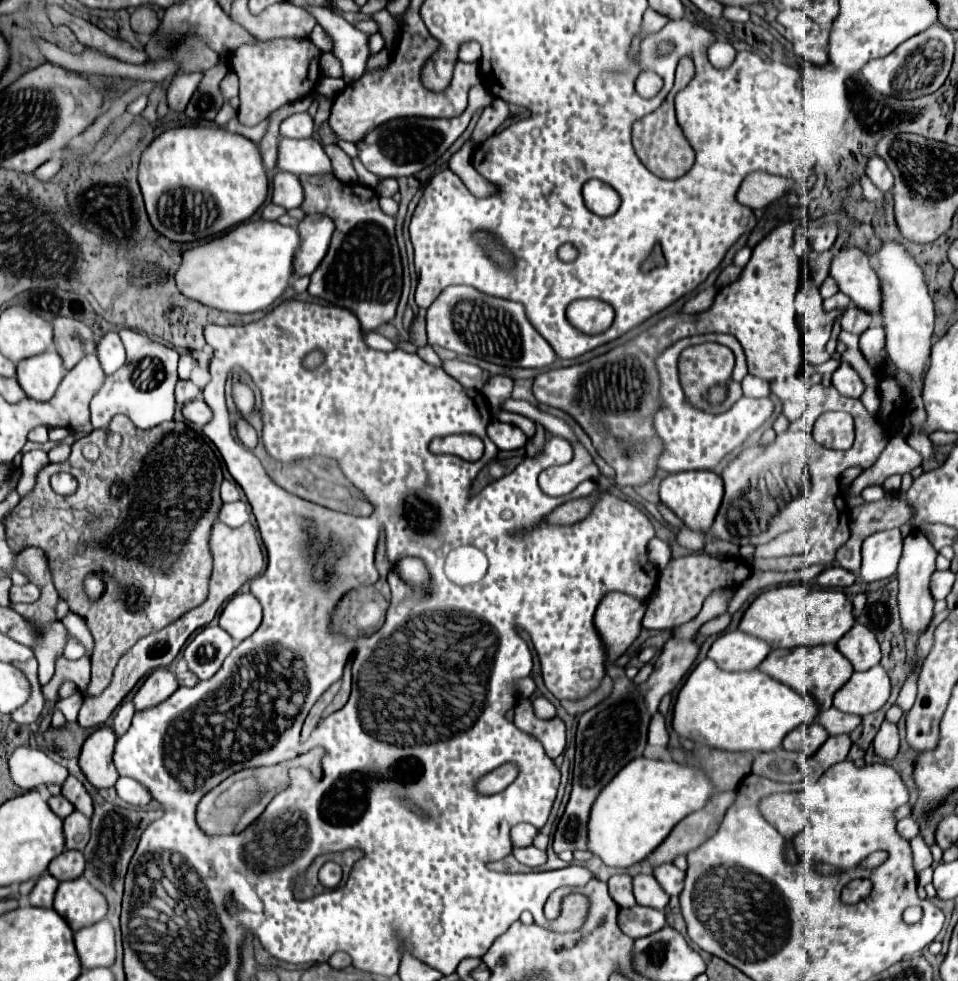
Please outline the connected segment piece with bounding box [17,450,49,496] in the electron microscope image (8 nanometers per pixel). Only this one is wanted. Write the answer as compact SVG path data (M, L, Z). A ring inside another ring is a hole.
M31 450L31 452L23 454L23 468L21 468L19 484L17 484L19 496L25 496L33 488L39 468L43 468L47 462L49 462L49 458L47 458L47 452L43 452L43 450Z

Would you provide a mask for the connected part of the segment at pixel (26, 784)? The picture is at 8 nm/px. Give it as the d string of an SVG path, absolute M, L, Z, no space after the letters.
M21 746L15 748L9 756L9 774L11 780L23 788L33 790L41 784L63 784L69 776L67 768L53 762L43 750Z

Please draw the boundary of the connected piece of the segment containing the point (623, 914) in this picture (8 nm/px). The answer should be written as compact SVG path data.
M639 904L619 910L619 928L629 938L635 938L635 940L657 932L665 924L667 922L665 922L663 910L655 910L655 908L647 908L647 906L639 906Z

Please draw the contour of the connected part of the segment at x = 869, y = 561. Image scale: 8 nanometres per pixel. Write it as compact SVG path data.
M899 528L881 530L863 540L863 566L861 580L875 582L895 574L903 550L903 536Z

